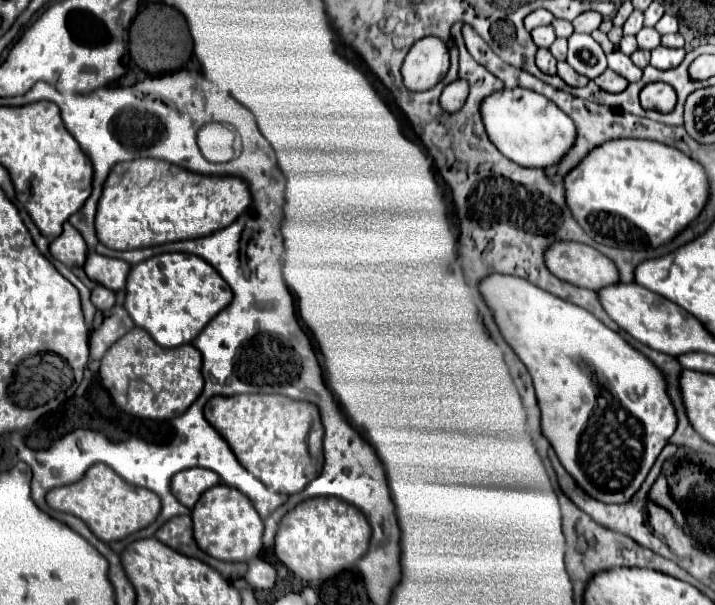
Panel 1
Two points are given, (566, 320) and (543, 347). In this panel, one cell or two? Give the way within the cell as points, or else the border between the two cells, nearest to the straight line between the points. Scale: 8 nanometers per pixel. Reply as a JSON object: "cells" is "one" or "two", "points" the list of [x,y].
{"cells":"one","points":[[552,333]]}

